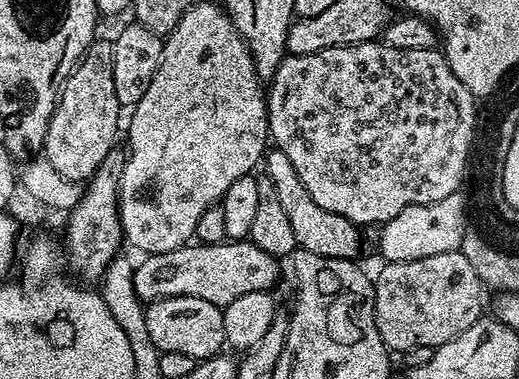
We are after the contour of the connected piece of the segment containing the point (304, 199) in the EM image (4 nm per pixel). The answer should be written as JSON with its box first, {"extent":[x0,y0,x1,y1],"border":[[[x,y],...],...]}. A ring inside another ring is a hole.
{"extent":[262,150,360,260],"border":[[[279,150],[269,151],[262,168],[270,178],[274,192],[278,194],[278,200],[282,202],[282,208],[286,210],[286,216],[290,218],[290,228],[294,230],[296,243],[303,251],[343,260],[351,260],[357,255],[356,243],[360,240],[359,234],[356,233],[359,232],[358,226],[352,220],[344,218],[342,214],[322,210],[322,206],[318,206],[318,202],[314,202],[314,198],[306,190],[302,178],[296,173],[286,154],[282,154]]]}

